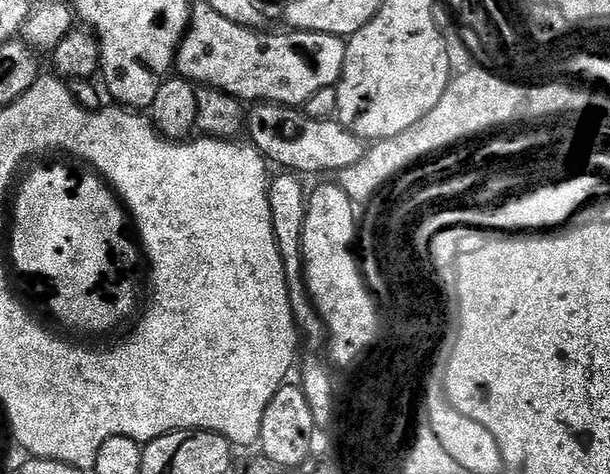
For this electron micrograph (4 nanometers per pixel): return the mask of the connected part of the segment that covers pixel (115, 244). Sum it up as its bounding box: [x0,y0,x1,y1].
[8,164,136,336]

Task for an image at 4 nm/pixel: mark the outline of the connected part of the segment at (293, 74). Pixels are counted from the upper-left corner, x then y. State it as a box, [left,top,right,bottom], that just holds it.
[175,2,348,106]

